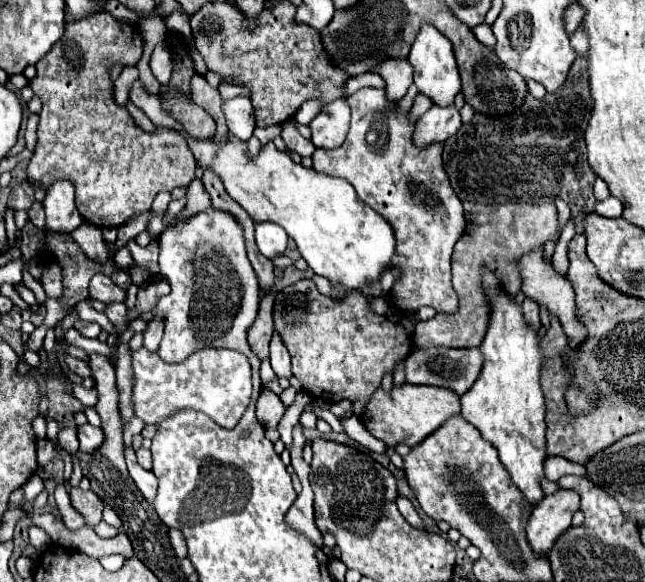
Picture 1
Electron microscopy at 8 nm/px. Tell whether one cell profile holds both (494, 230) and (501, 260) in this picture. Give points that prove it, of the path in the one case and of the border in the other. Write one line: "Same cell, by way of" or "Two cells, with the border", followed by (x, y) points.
Same cell, by way of (492, 246)

